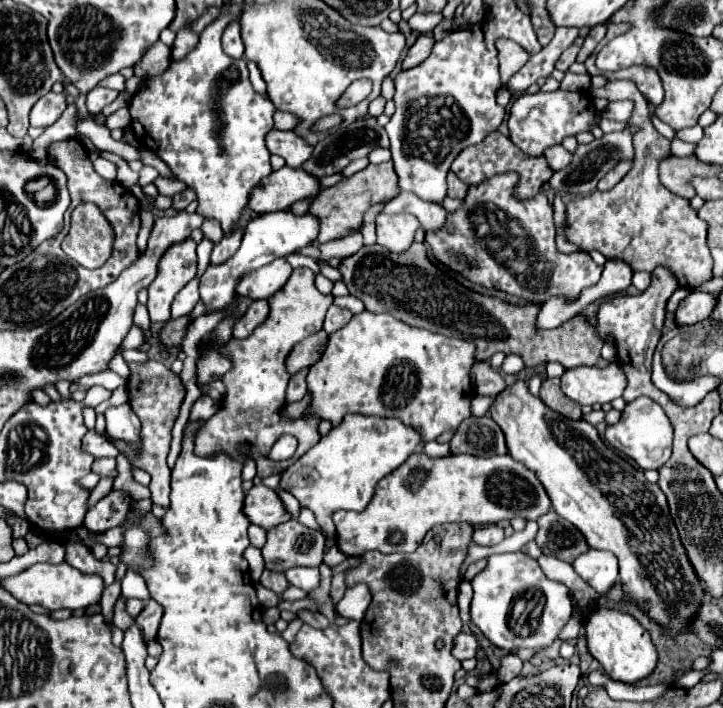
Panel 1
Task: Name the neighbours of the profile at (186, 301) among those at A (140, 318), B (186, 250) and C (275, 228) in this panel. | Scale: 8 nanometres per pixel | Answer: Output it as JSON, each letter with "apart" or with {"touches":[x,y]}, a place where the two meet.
{"A":"apart","B":{"touches":[177,294]},"C":{"touches":[198,288]}}

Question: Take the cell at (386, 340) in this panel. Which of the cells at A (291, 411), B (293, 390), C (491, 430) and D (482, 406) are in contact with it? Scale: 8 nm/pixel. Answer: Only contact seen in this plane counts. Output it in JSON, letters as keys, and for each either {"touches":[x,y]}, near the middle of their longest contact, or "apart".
{"A":{"touches":[308,403]},"B":{"touches":[305,379]},"C":{"touches":[461,421]},"D":{"touches":[469,404]}}

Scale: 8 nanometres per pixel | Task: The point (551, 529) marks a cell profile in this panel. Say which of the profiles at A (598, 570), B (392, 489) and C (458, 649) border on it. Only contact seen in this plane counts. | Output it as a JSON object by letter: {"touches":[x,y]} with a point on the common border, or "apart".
{"A":{"touches":[580,555]},"B":{"touches":[543,514]},"C":"apart"}

